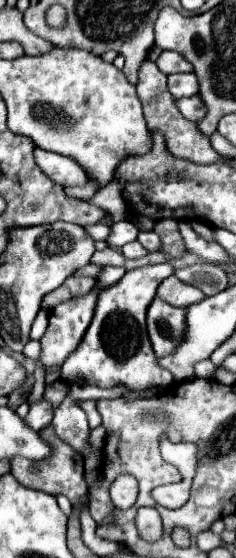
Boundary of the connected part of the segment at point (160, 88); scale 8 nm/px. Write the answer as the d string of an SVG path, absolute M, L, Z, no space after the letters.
M146 60L140 68L140 80L138 80L138 98L142 102L142 108L144 108L144 116L146 116L146 122L148 122L148 128L158 128L160 132L164 132L166 136L166 142L168 142L168 148L174 156L180 156L180 158L186 158L186 160L194 160L196 164L212 164L216 160L220 160L218 152L212 150L210 146L210 140L206 134L202 134L198 130L198 126L190 120L186 120L176 102L174 102L174 96L168 92L168 86L166 86L166 76L156 68L154 62Z

